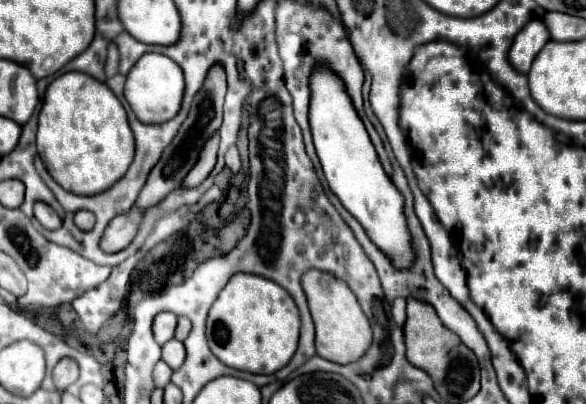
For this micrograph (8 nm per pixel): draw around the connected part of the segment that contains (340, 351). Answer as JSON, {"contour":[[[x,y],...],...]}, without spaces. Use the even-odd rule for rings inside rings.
{"contour":[[[308,270],[302,278],[302,288],[308,296],[310,314],[316,324],[318,356],[336,364],[350,364],[360,360],[360,356],[368,350],[368,344],[372,344],[372,328],[348,284],[330,276],[328,272]]]}

